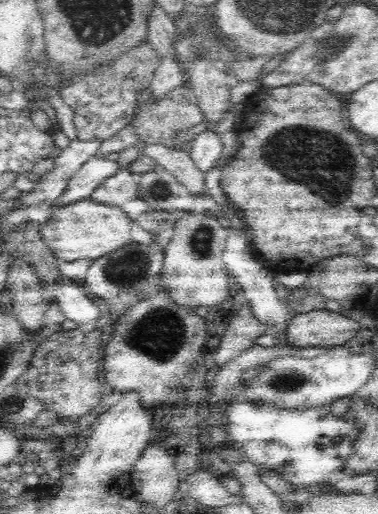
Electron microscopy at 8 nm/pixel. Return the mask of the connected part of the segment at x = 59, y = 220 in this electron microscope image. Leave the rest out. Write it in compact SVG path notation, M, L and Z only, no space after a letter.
M80 200L66 207L60 207L55 215L51 215L40 227L40 231L42 240L57 258L63 261L78 261L78 259L94 261L132 243L132 222L133 220L124 214L122 208L92 200Z

